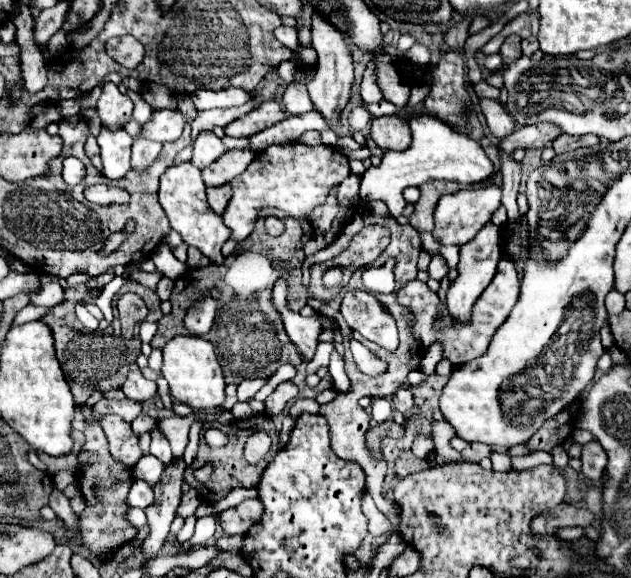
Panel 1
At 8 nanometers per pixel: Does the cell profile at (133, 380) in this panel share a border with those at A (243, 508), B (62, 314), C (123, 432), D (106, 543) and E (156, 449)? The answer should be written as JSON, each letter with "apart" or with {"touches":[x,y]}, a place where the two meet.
{"A":"apart","B":{"touches":[124,379]},"C":"apart","D":{"touches":[135,401]},"E":"apart"}

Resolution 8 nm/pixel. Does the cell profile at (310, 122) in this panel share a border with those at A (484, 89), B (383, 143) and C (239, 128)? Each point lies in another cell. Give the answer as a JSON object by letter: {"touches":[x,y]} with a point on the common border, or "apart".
{"A":"apart","B":"apart","C":{"touches":[266,128]}}

